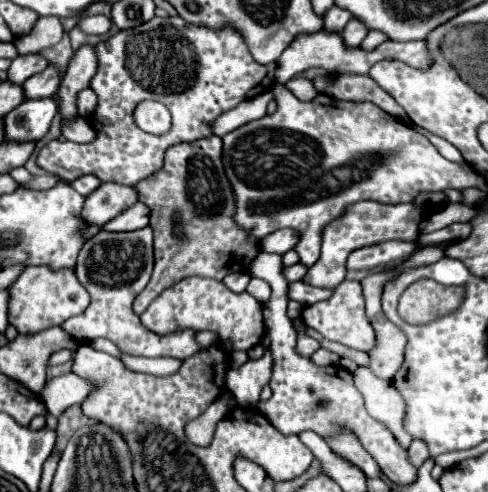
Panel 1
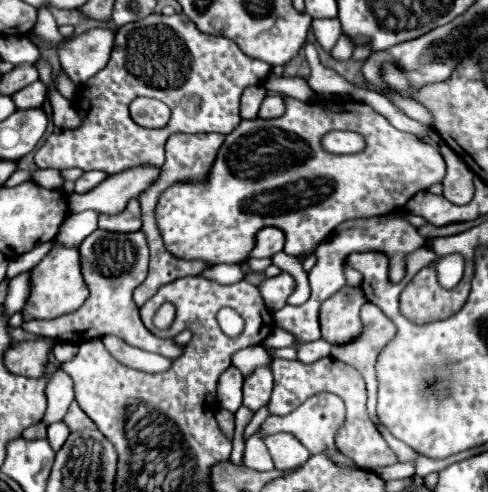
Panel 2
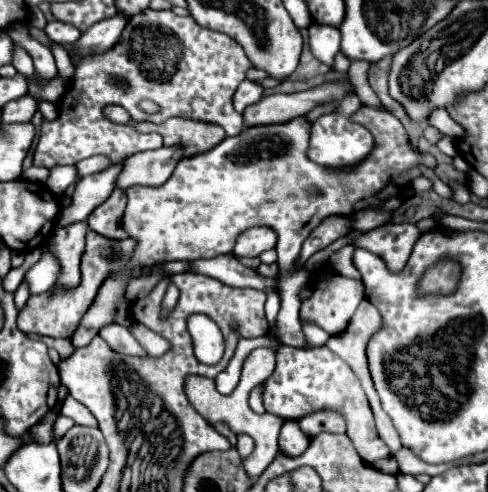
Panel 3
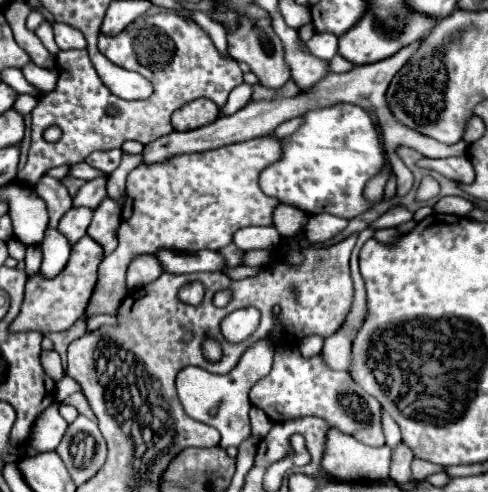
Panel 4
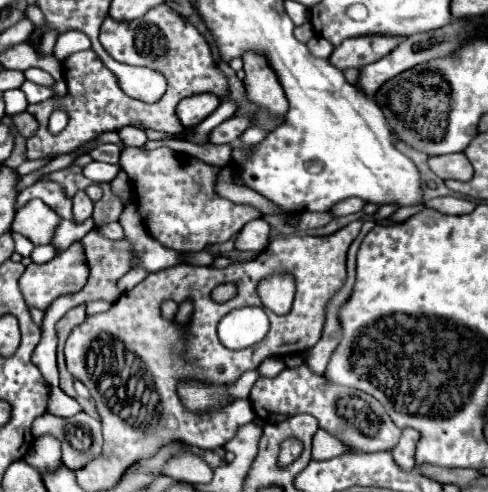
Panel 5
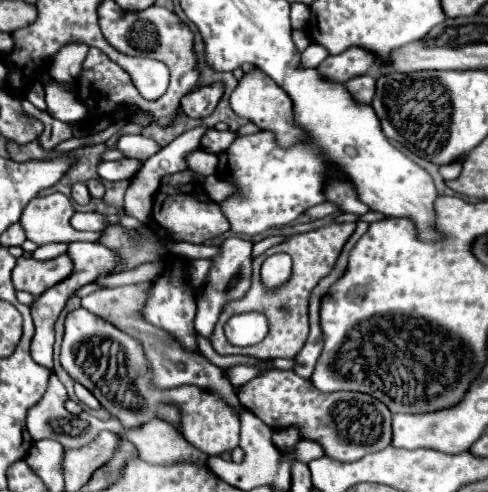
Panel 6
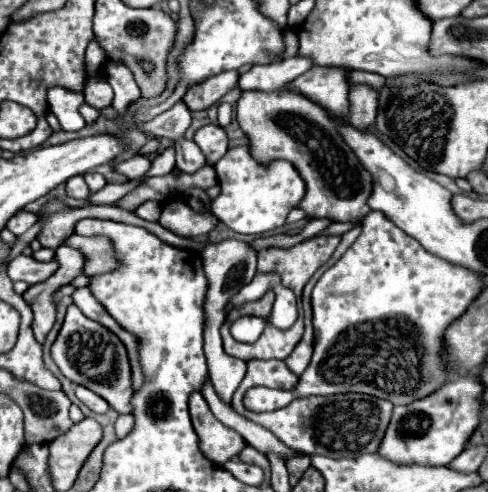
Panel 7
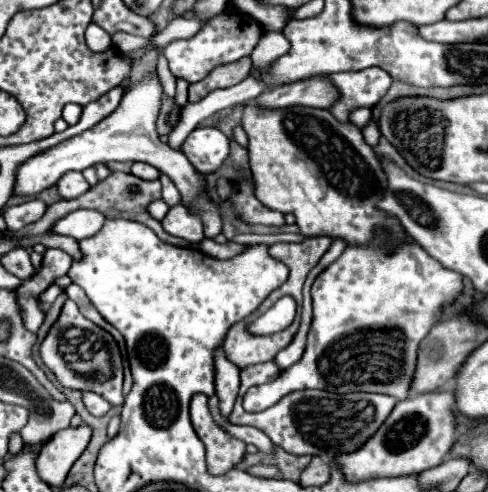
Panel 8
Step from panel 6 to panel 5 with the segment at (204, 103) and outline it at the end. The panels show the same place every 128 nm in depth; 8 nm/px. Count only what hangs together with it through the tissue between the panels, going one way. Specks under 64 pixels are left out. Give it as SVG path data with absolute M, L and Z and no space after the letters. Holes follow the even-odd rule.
M196 94L196 96L184 98L176 106L176 114L184 128L194 128L206 116L210 116L218 108L218 104L220 104L220 100L214 94Z

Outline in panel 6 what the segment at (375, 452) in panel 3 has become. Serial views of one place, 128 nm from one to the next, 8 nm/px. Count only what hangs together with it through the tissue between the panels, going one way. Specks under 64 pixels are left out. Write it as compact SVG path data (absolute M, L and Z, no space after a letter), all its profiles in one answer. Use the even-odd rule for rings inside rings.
M270 370L266 374L250 380L238 392L238 400L242 402L244 408L248 408L252 414L256 414L272 430L300 426L304 438L320 442L330 458L336 458L342 462L360 460L362 456L366 456L370 452L378 452L392 444L392 412L380 400L376 400L374 396L362 394L362 392L330 392L330 394L318 392L310 380L300 378L292 370L288 370L288 372L286 370L276 370L276 372Z

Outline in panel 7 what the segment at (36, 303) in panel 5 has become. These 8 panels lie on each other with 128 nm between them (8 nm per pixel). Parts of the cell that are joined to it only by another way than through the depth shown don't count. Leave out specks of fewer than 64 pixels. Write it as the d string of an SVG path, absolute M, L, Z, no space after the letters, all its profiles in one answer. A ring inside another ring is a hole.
M16 256L10 264L8 264L8 276L12 282L26 282L28 286L34 286L34 284L40 284L44 280L48 280L48 276L52 276L58 268L58 262L56 260L50 260L50 262L38 262L34 260L32 256Z

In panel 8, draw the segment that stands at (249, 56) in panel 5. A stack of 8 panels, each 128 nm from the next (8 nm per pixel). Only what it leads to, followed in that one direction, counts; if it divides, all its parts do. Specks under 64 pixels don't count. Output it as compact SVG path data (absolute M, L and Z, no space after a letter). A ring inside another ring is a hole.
M246 104L242 128L248 136L256 196L272 210L292 212L301 234L366 244L372 240L374 226L382 224L392 228L394 244L408 240L398 220L376 208L388 182L380 160L364 142L360 128L340 124L330 110L292 106L260 112L256 104Z

